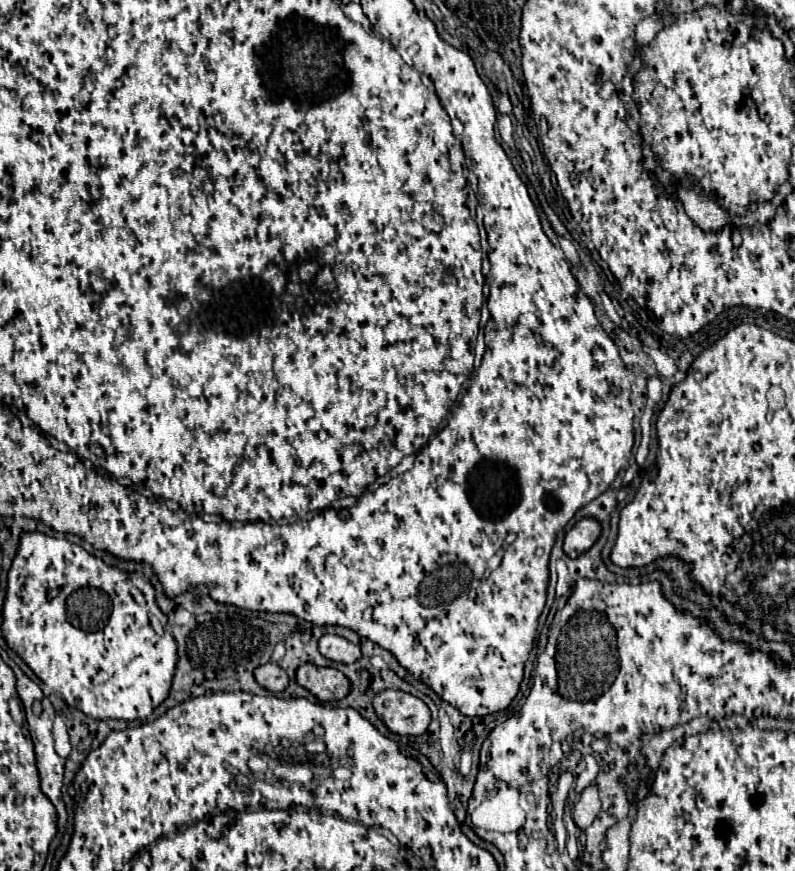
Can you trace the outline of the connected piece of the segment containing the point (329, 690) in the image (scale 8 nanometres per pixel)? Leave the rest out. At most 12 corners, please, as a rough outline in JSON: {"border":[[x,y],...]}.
{"border":[[303,664],[297,684],[319,700],[341,700],[349,680],[335,668]]}

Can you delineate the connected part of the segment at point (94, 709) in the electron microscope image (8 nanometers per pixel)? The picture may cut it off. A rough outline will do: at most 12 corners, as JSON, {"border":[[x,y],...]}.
{"border":[[21,536],[3,636],[69,706],[145,720],[175,640],[153,586]]}

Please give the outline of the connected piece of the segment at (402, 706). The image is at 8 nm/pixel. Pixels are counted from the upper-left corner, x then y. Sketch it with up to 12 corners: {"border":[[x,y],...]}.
{"border":[[383,690],[373,708],[395,734],[427,732],[427,704],[401,690]]}

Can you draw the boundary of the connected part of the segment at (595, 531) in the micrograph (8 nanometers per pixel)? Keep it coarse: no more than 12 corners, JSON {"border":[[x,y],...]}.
{"border":[[591,518],[579,520],[565,536],[569,558],[587,552],[599,538],[601,526]]}

